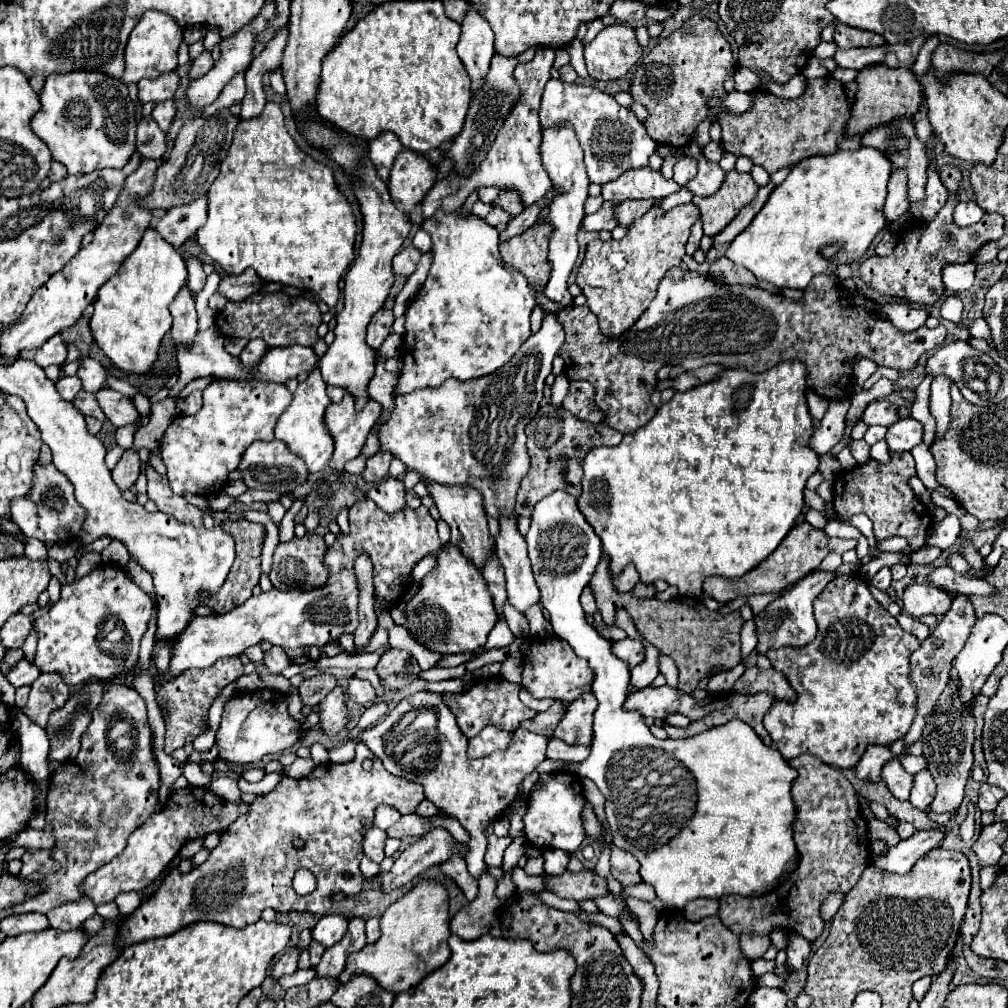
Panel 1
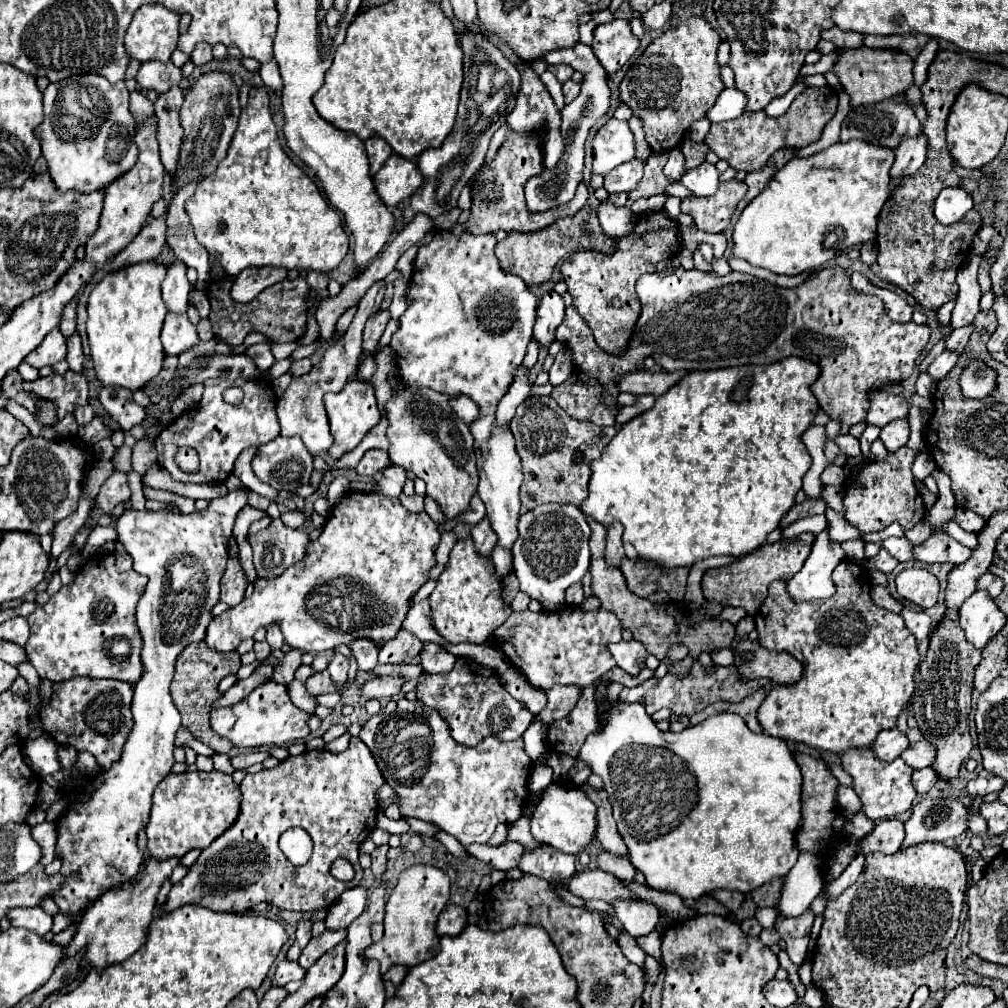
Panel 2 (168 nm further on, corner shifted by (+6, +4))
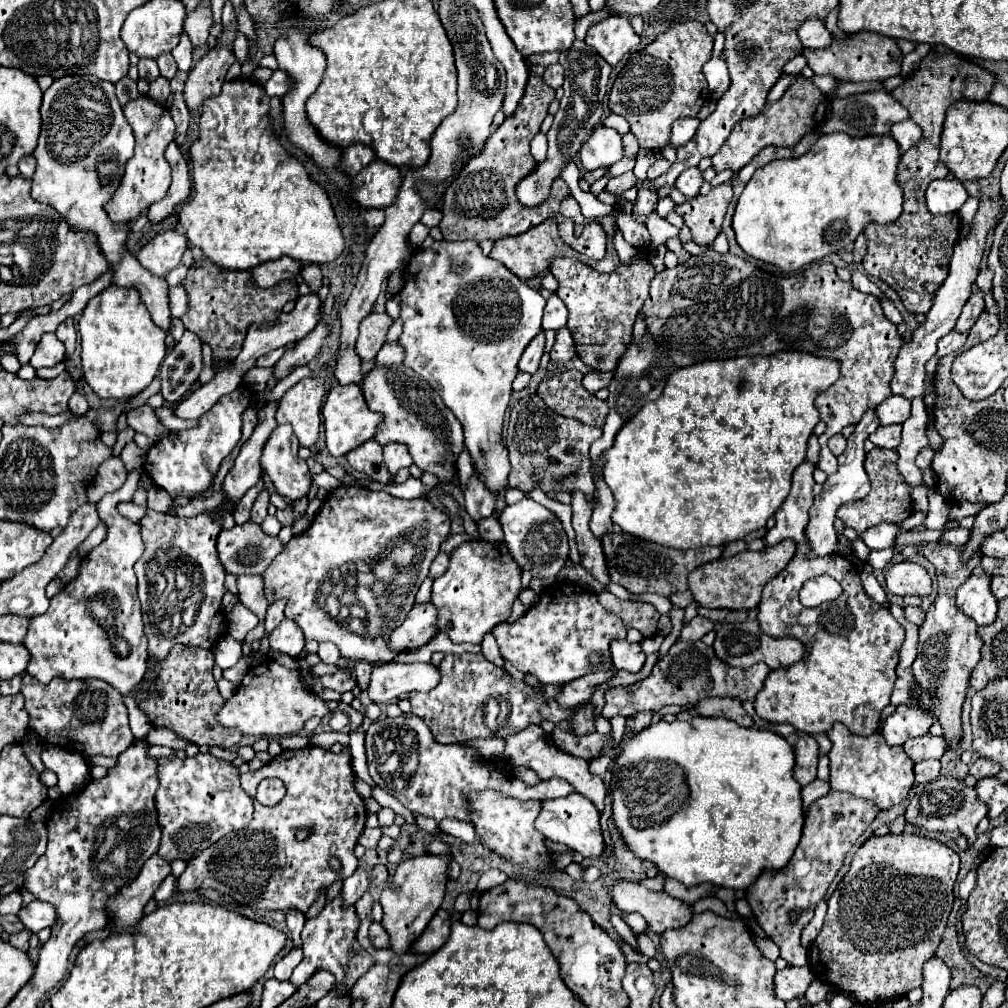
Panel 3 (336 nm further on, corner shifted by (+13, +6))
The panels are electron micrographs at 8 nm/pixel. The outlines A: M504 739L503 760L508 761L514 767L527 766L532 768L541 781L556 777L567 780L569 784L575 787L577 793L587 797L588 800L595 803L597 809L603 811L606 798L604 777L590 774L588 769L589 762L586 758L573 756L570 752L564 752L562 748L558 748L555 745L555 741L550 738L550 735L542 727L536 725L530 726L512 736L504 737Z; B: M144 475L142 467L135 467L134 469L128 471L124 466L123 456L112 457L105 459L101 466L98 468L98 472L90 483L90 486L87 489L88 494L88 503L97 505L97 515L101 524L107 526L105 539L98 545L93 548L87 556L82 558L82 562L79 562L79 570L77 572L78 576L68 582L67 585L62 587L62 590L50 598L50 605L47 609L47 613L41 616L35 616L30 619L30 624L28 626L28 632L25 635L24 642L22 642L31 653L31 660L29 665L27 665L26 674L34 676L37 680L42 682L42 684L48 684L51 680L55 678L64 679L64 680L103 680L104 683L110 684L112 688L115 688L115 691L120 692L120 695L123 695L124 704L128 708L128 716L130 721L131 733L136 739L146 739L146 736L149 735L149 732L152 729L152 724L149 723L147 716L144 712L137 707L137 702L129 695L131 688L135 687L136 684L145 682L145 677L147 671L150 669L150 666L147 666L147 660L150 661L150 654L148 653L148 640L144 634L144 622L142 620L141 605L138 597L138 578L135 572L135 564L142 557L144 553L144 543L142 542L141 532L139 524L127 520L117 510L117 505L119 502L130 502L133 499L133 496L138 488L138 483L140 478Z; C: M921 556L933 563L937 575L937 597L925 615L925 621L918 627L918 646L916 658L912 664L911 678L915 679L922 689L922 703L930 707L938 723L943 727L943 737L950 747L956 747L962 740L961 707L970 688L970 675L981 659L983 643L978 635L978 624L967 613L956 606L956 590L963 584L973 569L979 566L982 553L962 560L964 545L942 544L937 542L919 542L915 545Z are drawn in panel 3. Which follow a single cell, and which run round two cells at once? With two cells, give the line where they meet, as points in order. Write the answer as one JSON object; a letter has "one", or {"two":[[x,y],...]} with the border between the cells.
{"A":"one","B":{"two":[[128,471],[124,482],[117,489],[107,493],[97,504]]},"C":"one"}

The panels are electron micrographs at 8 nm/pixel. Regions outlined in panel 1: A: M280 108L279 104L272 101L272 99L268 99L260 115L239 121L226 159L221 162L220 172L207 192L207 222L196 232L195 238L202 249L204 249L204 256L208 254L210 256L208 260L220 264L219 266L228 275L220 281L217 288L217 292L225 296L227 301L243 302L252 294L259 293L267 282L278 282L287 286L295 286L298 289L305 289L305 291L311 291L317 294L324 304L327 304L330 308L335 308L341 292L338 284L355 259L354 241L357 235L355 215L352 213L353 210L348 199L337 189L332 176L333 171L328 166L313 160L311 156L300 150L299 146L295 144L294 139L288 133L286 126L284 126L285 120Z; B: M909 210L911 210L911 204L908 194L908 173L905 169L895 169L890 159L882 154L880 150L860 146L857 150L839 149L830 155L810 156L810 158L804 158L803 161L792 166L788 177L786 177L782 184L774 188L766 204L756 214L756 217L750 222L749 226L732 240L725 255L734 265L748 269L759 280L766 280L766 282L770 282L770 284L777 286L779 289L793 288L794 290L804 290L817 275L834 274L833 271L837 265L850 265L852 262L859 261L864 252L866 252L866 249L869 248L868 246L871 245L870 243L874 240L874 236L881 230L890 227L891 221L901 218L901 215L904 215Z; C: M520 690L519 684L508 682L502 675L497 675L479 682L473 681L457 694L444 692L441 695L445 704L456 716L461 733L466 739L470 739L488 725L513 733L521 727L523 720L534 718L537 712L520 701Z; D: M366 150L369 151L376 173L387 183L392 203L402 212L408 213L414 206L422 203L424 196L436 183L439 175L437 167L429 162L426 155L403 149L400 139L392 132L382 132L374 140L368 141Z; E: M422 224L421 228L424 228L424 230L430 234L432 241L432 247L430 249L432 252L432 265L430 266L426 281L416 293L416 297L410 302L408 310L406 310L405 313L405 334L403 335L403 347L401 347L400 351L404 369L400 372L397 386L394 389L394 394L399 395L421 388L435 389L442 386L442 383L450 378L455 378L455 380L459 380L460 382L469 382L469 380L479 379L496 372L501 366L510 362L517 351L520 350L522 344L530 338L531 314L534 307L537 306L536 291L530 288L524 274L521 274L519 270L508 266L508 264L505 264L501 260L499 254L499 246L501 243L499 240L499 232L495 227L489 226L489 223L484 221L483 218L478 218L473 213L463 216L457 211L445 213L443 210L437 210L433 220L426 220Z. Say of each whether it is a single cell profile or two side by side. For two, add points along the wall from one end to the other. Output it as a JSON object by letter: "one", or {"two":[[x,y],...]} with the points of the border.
{"A":{"two":[[228,275],[240,273],[247,267],[251,267],[266,282]]},"B":{"two":[[894,168],[890,172],[886,185],[886,197],[882,211],[884,216],[890,221]]},"C":"one","D":{"two":[[402,148],[393,160],[387,183]]},"E":"one"}

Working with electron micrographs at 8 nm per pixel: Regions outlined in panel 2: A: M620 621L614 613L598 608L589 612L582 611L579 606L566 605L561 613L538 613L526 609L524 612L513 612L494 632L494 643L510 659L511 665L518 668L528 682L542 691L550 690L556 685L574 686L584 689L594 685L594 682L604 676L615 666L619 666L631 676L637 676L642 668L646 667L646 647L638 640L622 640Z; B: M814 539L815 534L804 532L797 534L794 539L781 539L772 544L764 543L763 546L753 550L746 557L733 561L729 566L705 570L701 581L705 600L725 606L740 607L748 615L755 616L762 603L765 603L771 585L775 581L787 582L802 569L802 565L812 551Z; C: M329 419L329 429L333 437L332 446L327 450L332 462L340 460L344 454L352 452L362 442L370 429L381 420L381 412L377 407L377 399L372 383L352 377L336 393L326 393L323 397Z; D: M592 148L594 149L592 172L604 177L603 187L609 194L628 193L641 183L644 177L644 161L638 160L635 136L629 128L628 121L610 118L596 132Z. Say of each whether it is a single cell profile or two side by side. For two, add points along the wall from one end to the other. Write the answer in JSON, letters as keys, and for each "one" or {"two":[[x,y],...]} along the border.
{"A":{"two":[[622,640],[611,642],[607,646],[616,665]]},"B":"one","C":"one","D":{"two":[[636,157],[616,165],[603,176]]}}

